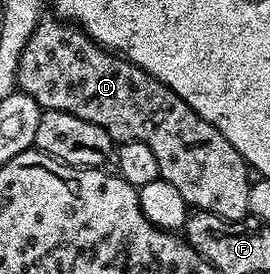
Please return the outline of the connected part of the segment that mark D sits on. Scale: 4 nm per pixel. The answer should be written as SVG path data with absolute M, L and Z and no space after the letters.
M58 17L50 18L40 18L21 53L17 69L18 90L33 97L43 111L73 113L73 117L81 117L81 121L93 121L93 125L101 125L101 129L105 129L105 133L109 133L116 144L141 141L149 145L149 149L153 149L153 154L157 156L159 178L169 181L169 185L181 193L188 208L208 211L232 221L248 218L249 189L253 179L241 153L237 153L237 149L225 141L225 133L209 125L209 121L205 121L185 100L177 97L169 85L157 81L145 73L145 69L133 65L122 55L100 47L82 27Z

